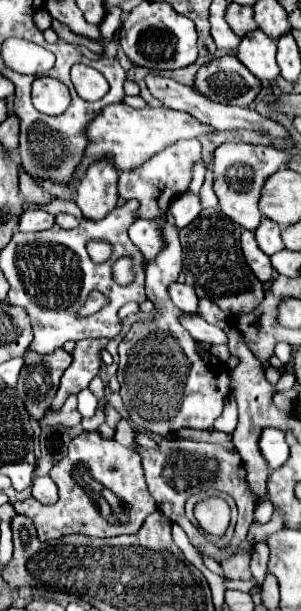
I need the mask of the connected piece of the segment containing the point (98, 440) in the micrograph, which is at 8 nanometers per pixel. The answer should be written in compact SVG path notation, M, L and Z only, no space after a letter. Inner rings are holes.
M98 431L80 433L70 441L68 455L62 457L52 469L50 477L58 485L58 501L54 505L41 505L33 497L16 501L16 513L28 515L38 531L40 541L60 539L70 533L82 533L90 537L114 537L114 535L132 535L138 533L144 519L156 509L154 497L148 493L144 481L144 469L140 455L132 449L120 445L114 439L104 439ZM100 491L112 491L124 505L122 513L102 515Z

